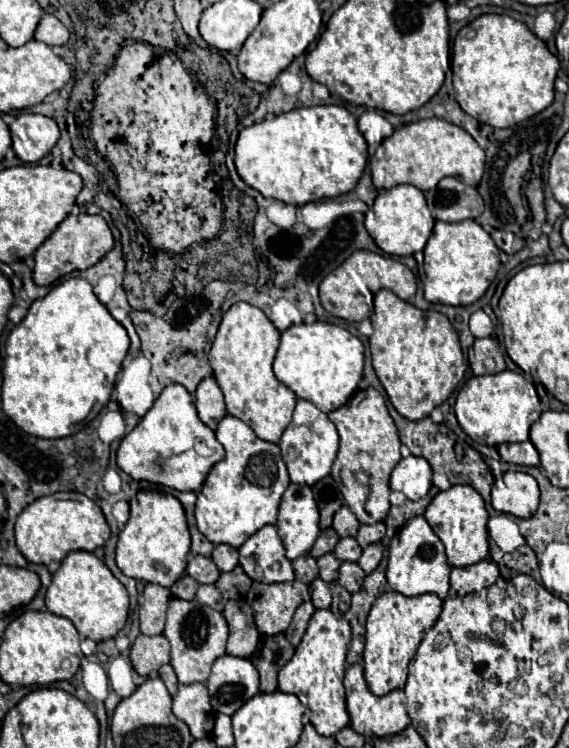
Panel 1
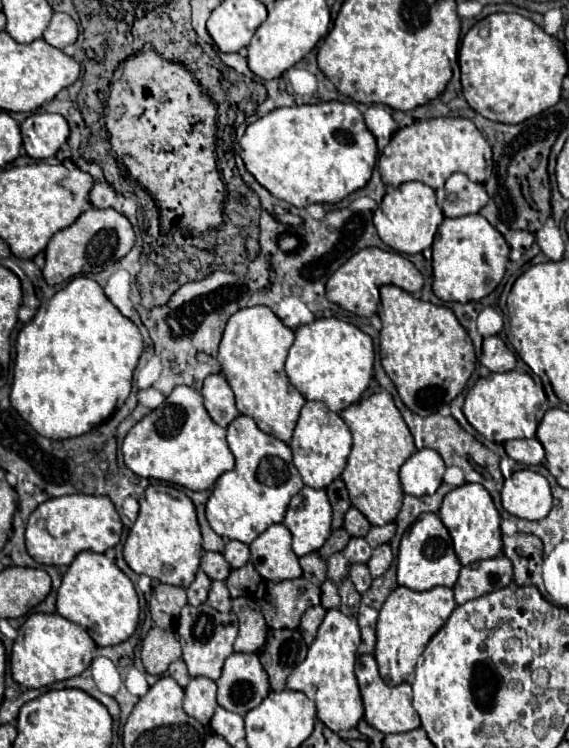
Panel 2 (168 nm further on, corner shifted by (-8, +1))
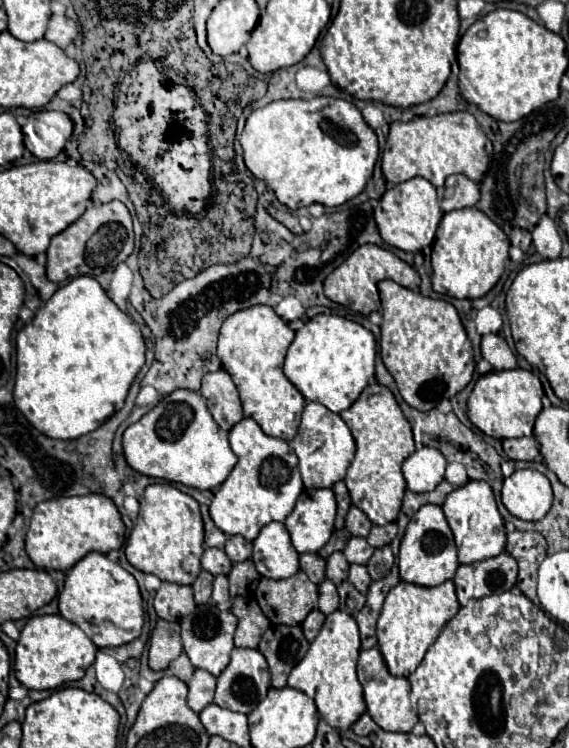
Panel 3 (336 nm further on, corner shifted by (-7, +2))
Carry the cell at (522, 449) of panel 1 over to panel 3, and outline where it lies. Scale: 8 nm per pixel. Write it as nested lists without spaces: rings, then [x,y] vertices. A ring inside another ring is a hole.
[[[509,438],[503,440],[503,450],[511,460],[539,460],[539,444],[535,438]]]

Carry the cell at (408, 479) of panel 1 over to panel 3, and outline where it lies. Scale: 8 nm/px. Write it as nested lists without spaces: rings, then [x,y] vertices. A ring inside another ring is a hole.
[[[421,448],[415,450],[405,462],[403,462],[403,476],[407,482],[407,488],[411,492],[431,492],[435,486],[443,480],[445,474],[445,458],[435,448]]]

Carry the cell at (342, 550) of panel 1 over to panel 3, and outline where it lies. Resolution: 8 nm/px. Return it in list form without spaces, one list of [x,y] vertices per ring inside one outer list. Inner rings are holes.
[[[357,536],[357,538],[351,538],[351,540],[347,542],[343,554],[345,554],[345,558],[347,558],[351,564],[353,564],[353,562],[355,562],[355,564],[367,564],[367,560],[369,560],[371,554],[373,554],[373,548],[367,544],[365,538]]]

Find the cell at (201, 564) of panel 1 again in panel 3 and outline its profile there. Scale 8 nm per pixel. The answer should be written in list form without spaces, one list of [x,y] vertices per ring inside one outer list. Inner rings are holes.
[[[205,548],[203,558],[201,558],[201,566],[203,570],[211,572],[213,576],[217,574],[229,574],[233,562],[227,558],[227,554],[219,548]]]

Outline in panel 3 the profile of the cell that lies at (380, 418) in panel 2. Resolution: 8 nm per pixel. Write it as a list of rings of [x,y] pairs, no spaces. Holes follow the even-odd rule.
[[[381,388],[379,394],[371,394],[369,398],[357,398],[351,408],[341,412],[341,418],[357,442],[355,458],[345,476],[345,486],[351,494],[351,502],[363,510],[373,524],[389,524],[397,518],[405,492],[401,462],[415,452],[411,426],[403,416],[395,396],[387,388]]]

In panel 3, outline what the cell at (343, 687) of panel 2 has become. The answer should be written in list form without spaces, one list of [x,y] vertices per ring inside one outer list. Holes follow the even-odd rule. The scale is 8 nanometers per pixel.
[[[335,610],[327,616],[321,632],[311,642],[305,658],[289,674],[289,686],[311,696],[317,704],[319,716],[339,732],[349,730],[357,722],[357,718],[365,712],[363,690],[355,674],[359,650],[361,644],[355,618],[343,610]]]

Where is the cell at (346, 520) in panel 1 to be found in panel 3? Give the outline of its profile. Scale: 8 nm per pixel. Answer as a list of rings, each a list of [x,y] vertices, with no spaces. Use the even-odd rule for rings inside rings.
[[[351,506],[351,510],[347,512],[347,518],[345,518],[345,528],[353,534],[353,536],[367,536],[369,530],[371,530],[371,522],[369,518],[357,508],[357,506]]]

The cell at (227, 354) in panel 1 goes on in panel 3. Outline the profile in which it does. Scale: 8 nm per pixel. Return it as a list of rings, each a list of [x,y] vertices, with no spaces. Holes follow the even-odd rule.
[[[253,306],[231,314],[219,332],[217,356],[225,372],[233,378],[245,416],[253,418],[267,436],[293,440],[305,406],[303,394],[283,374],[283,360],[295,332],[275,314],[271,306]]]

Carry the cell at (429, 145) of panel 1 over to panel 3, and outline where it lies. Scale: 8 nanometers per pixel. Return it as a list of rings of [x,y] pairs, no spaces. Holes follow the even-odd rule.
[[[469,112],[439,114],[433,118],[419,116],[411,122],[393,122],[382,152],[382,172],[393,184],[421,176],[439,188],[451,174],[465,174],[473,182],[481,182],[489,168],[485,142],[485,132]]]

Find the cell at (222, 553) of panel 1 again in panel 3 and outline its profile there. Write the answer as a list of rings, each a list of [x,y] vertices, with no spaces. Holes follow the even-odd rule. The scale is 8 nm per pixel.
[[[229,536],[225,542],[225,554],[229,556],[231,562],[243,562],[251,558],[251,550],[253,550],[253,544],[241,536]]]

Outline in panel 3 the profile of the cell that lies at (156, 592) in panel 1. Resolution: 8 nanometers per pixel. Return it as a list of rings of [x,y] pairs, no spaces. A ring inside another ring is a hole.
[[[161,582],[161,588],[155,594],[155,612],[159,618],[169,622],[179,622],[191,610],[195,610],[191,586],[179,586],[171,582]]]

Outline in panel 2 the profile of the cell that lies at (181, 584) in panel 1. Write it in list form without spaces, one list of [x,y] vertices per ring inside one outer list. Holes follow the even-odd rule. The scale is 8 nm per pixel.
[[[204,571],[196,573],[194,583],[186,589],[188,591],[188,603],[190,605],[202,605],[208,599],[208,591],[210,591],[210,577]]]

